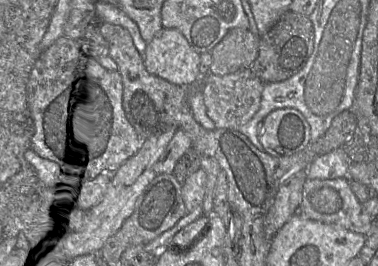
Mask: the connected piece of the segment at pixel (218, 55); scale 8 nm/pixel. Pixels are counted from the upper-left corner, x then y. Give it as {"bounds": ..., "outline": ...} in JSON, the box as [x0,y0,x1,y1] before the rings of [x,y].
{"bounds":[210,29,259,76],"outline":[[[250,29],[230,30],[211,51],[210,73],[223,76],[249,69],[258,56],[259,38]]]}

